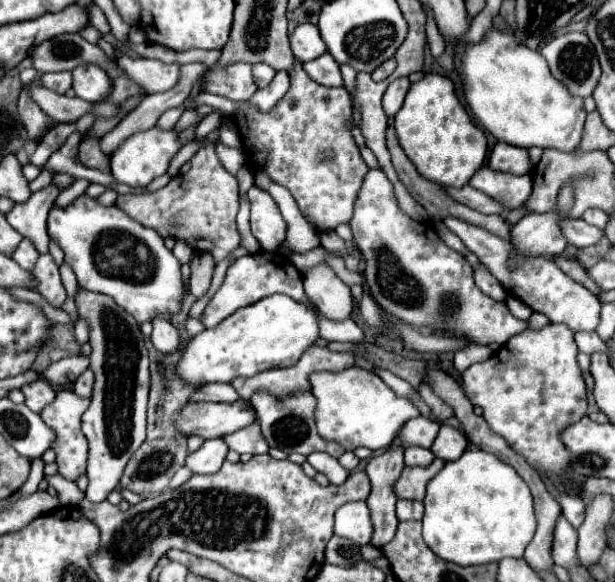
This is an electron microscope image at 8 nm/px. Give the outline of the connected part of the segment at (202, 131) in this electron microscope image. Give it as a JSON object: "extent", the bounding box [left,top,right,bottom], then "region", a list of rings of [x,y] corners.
{"extent":[196,113,222,137],"region":[[[218,113],[206,115],[206,117],[198,123],[198,127],[196,127],[196,137],[206,137],[208,133],[216,131],[220,123],[222,123],[222,121],[220,121],[220,115],[218,115]]]}

